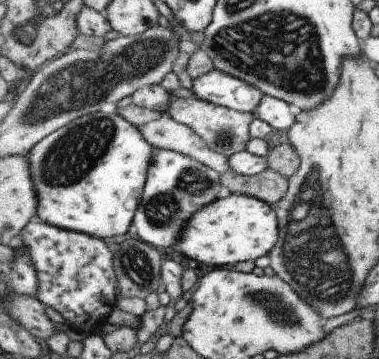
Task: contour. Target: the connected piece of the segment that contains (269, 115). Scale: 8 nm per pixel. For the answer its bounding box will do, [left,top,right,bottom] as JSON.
[254,96,297,131]

